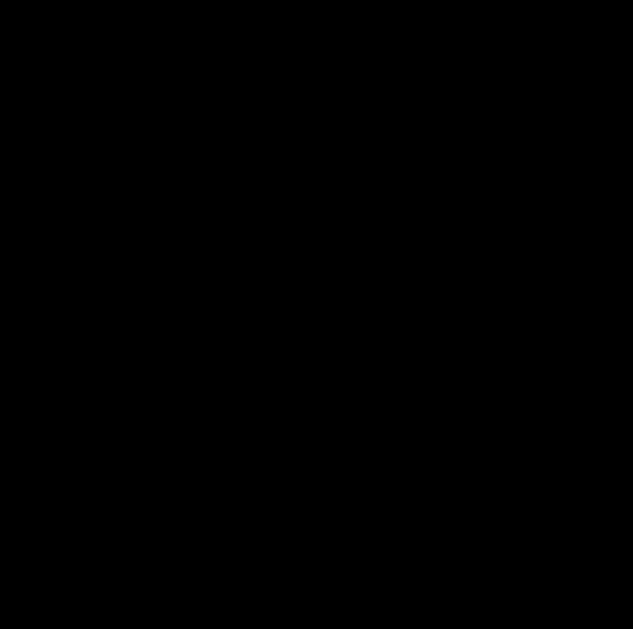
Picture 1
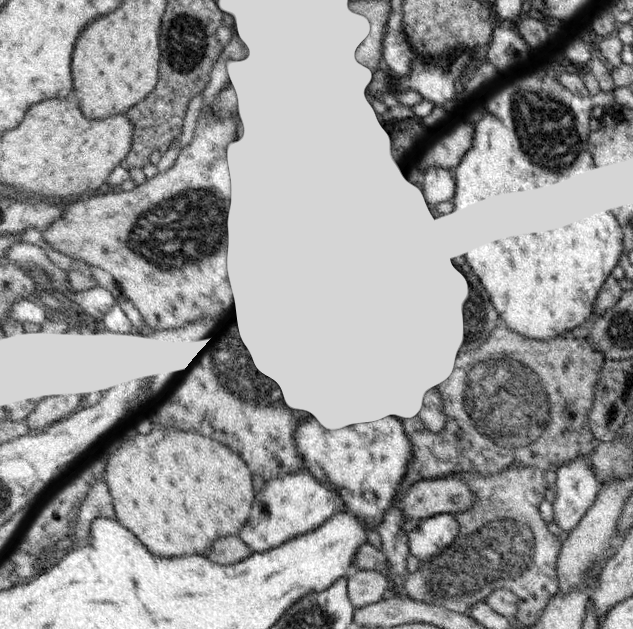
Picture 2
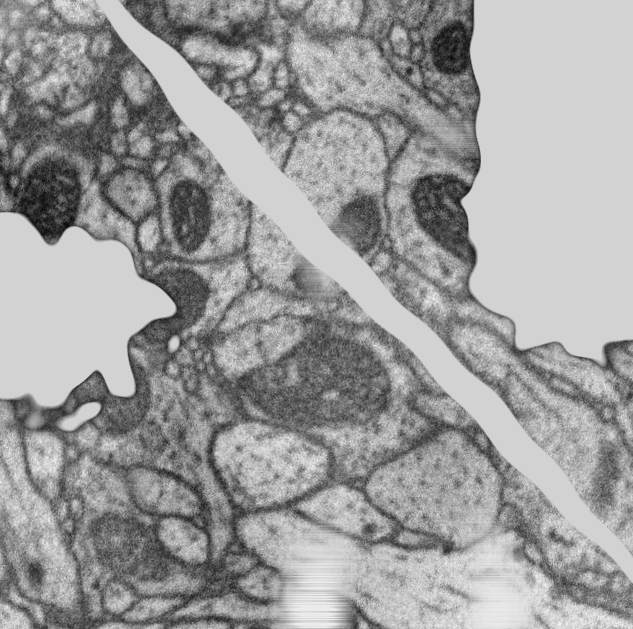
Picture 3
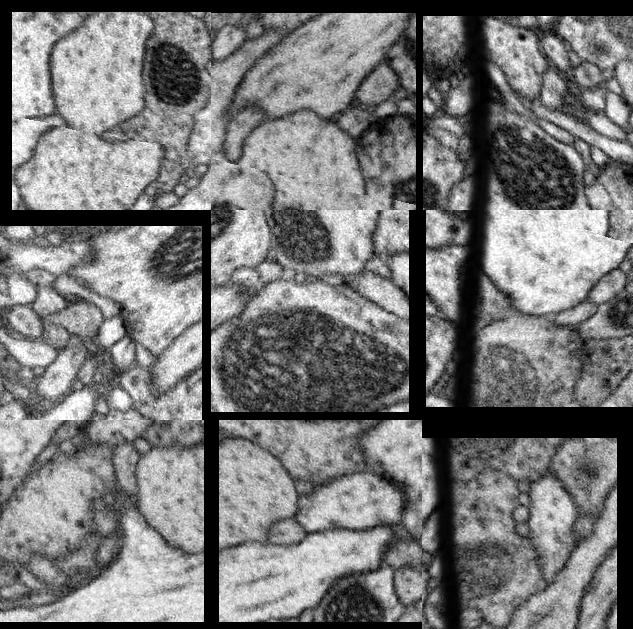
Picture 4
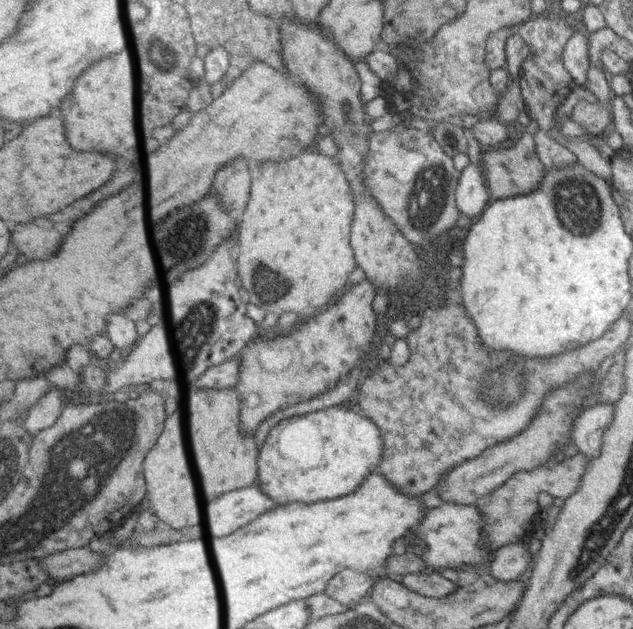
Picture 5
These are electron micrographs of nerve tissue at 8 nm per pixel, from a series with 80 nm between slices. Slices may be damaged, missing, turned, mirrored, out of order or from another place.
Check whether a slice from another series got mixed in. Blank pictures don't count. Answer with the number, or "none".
none

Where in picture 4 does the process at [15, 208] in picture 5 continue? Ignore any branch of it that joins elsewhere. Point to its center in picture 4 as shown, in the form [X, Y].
[79, 180]

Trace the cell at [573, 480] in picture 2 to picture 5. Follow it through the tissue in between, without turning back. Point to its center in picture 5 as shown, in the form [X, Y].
[589, 434]

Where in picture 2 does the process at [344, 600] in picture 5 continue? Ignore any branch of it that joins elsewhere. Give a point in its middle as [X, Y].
[366, 588]

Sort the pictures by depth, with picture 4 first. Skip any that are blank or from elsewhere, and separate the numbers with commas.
4, 2, 3, 5

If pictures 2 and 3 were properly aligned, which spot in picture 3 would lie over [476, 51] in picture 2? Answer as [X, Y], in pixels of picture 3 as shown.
[184, 35]

